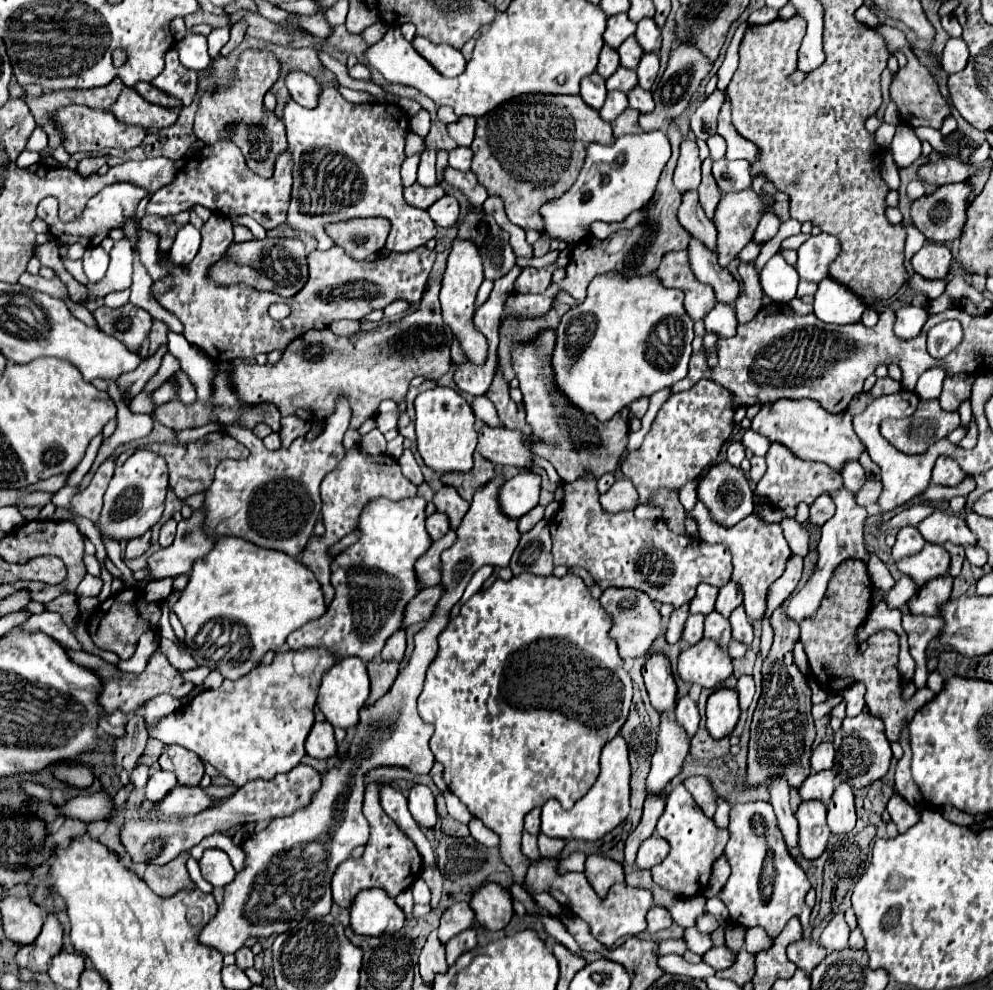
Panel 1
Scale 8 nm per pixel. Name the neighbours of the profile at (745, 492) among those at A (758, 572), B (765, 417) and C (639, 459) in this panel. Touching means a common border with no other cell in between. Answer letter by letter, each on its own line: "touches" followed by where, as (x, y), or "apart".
A: touches (720, 524)
B: apart
C: touches (710, 466)

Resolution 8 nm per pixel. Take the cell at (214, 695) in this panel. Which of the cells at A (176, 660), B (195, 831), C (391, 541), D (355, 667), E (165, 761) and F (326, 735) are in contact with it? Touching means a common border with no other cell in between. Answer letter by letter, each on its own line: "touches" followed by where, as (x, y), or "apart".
A: apart
B: touches (271, 777)
C: touches (323, 648)
D: touches (321, 681)
E: touches (188, 749)
F: touches (307, 737)

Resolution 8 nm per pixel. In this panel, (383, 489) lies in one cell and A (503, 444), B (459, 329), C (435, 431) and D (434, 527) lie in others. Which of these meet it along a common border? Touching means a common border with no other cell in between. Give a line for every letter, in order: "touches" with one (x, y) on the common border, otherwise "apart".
A: apart
B: apart
C: apart
D: apart

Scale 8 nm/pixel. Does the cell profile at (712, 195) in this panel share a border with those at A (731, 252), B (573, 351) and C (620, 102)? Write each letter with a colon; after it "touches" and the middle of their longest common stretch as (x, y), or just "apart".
A: touches (717, 206)
B: apart
C: apart

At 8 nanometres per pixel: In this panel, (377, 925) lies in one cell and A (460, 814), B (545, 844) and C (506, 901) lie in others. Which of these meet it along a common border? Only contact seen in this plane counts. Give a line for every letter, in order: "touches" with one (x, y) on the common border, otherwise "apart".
A: apart
B: apart
C: apart

